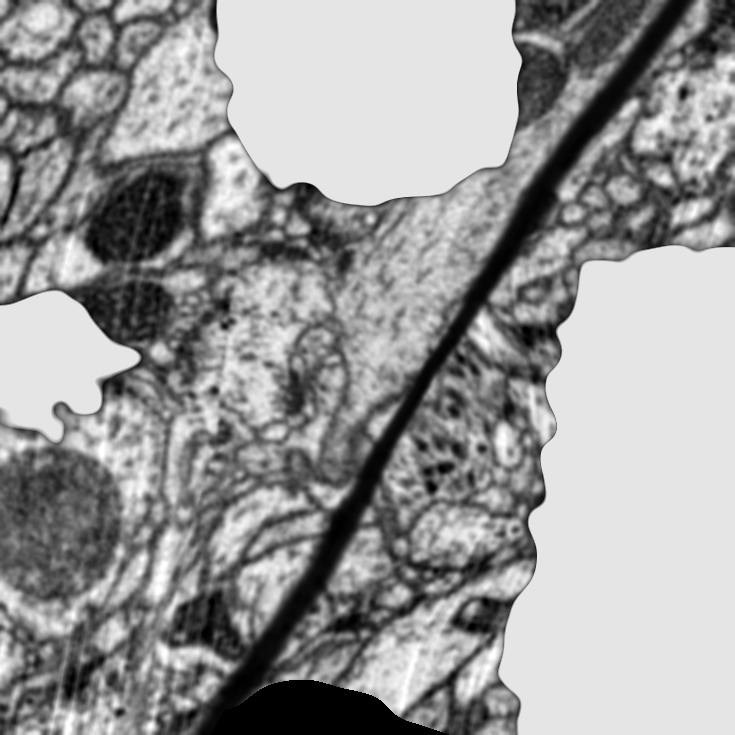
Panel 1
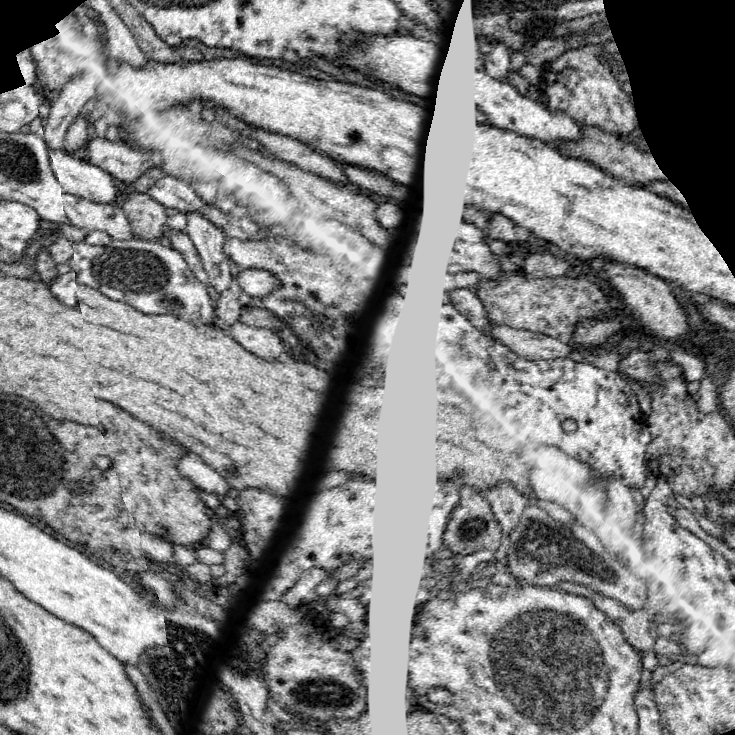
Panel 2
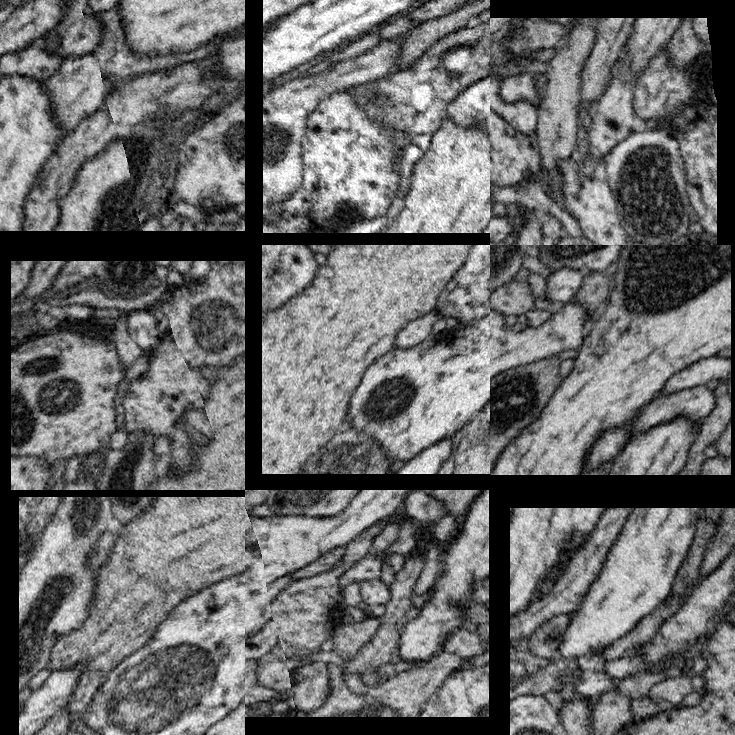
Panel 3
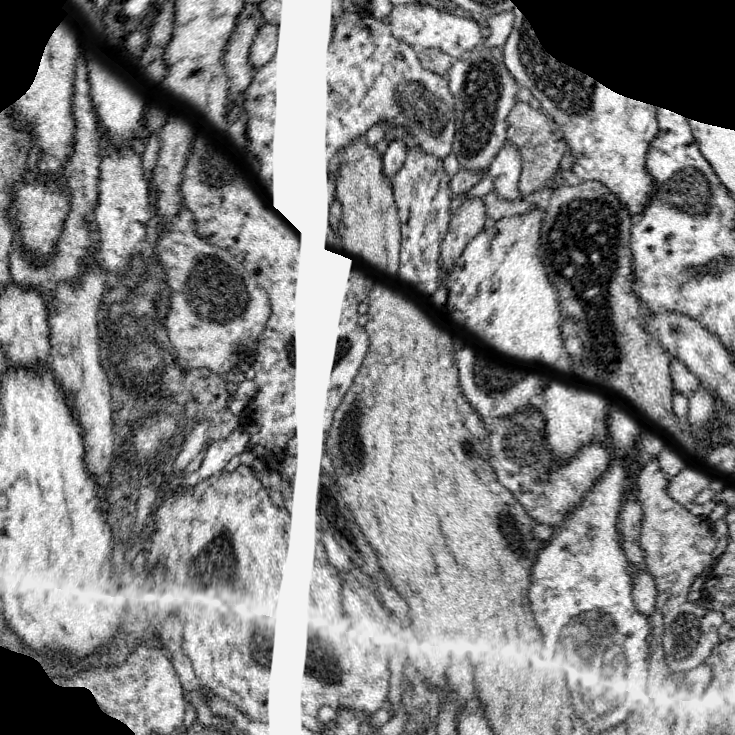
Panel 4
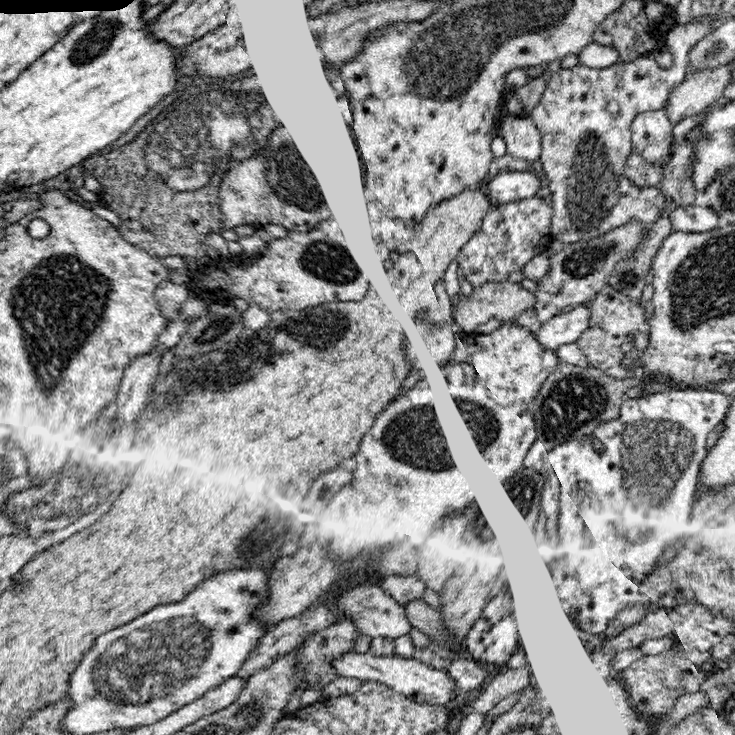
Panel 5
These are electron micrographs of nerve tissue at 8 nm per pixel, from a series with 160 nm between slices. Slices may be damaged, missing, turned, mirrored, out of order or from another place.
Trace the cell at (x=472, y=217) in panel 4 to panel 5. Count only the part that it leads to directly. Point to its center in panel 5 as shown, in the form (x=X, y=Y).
(x=499, y=302)

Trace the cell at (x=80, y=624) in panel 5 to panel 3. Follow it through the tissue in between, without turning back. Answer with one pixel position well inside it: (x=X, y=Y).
(x=287, y=389)

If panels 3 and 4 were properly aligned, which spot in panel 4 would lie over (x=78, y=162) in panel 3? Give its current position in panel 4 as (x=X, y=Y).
(x=89, y=440)

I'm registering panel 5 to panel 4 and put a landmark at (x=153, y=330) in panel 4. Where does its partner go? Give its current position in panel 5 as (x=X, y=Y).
(x=220, y=137)

